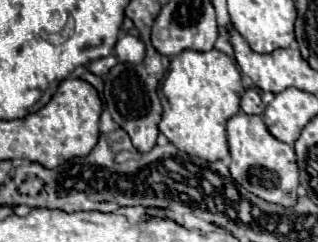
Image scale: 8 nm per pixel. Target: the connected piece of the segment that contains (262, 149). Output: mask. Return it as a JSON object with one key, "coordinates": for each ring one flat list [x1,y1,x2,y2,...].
{"coordinates":[[238,112,228,120,228,146,230,146,230,174,232,178,246,188,248,192,256,194,258,198,266,202,280,204,284,208,294,206,298,194,296,188,300,184,300,174,298,174,298,164,296,164,296,154,294,148,276,140,262,116,248,116,244,112]]}

